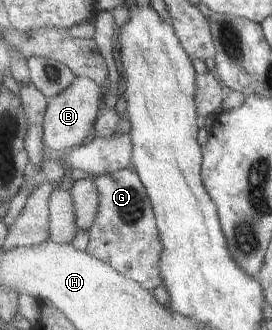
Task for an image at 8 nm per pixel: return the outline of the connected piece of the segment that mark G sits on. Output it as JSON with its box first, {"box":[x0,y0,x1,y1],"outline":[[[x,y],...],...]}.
{"box":[86,168,163,290],"outline":[[[127,168],[97,176],[95,182],[99,190],[99,212],[88,232],[90,239],[86,251],[105,263],[109,262],[117,272],[141,284],[145,290],[159,288],[163,284],[159,270],[163,242],[159,238],[151,199],[140,175]]]}

